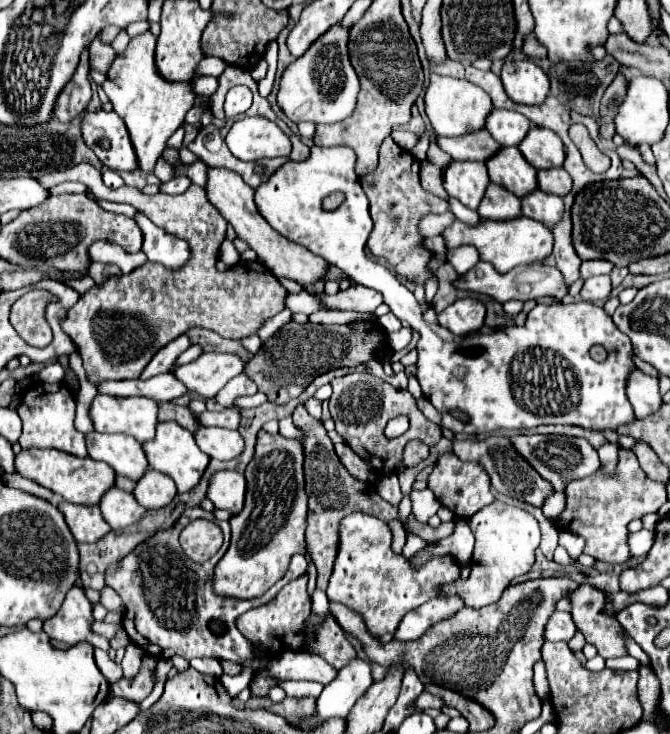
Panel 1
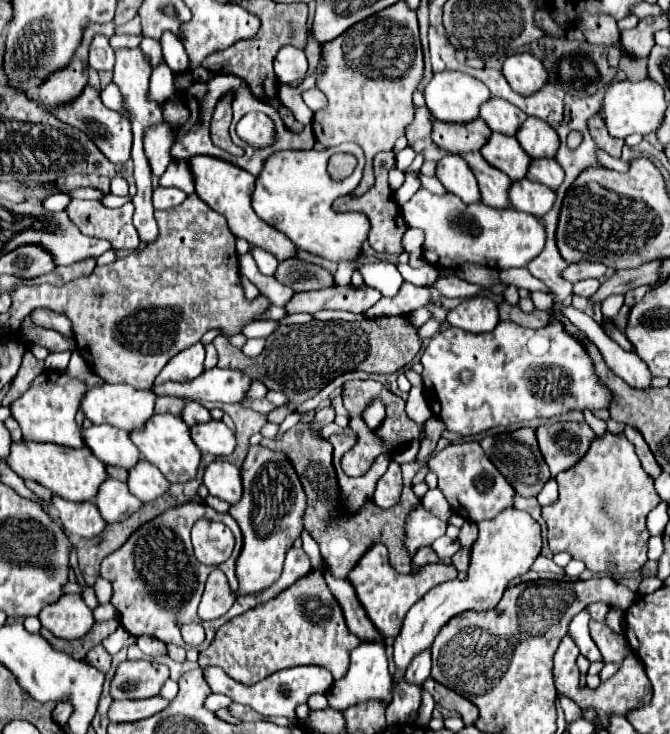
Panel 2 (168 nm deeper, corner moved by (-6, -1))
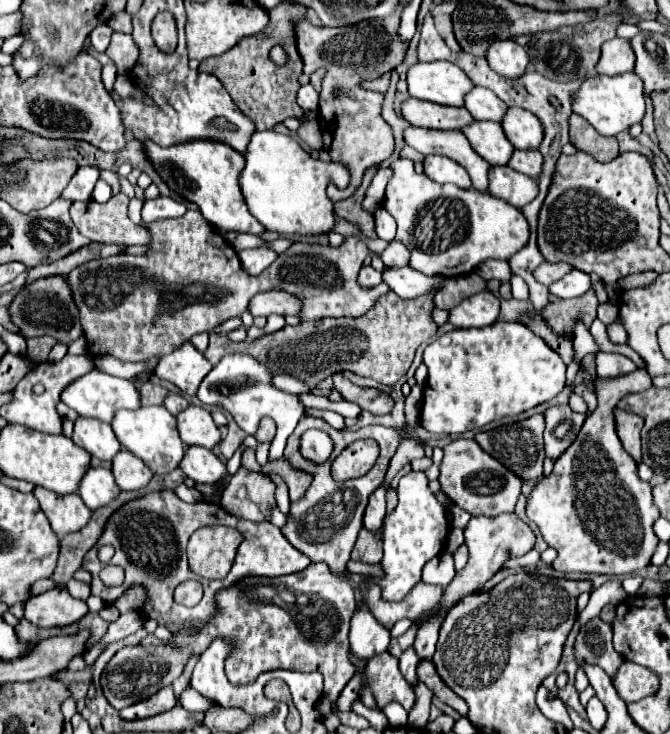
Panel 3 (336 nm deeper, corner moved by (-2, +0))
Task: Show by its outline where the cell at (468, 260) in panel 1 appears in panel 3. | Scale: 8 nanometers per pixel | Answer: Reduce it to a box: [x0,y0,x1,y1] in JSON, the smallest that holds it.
[596,352,638,378]

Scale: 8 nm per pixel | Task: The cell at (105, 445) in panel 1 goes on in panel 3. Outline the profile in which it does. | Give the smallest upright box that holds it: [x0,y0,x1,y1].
[72,418,122,460]

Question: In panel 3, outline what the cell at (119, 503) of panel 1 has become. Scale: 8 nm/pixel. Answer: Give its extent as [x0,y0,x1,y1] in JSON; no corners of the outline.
[78,468,120,510]

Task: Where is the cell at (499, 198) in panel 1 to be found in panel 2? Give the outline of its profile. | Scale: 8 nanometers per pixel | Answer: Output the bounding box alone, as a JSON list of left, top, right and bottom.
[460,153,510,209]

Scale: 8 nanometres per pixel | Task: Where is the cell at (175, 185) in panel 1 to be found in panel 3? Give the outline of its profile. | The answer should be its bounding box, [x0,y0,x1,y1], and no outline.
[142,196,186,224]

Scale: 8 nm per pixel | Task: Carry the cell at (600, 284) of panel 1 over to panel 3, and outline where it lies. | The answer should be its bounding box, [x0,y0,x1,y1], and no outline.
[550,270,592,298]

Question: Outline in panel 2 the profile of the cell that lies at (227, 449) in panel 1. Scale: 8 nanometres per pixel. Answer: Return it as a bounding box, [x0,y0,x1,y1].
[190,421,236,457]

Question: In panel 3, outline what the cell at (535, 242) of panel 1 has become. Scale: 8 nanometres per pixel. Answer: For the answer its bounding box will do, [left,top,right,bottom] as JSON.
[384,158,530,276]

